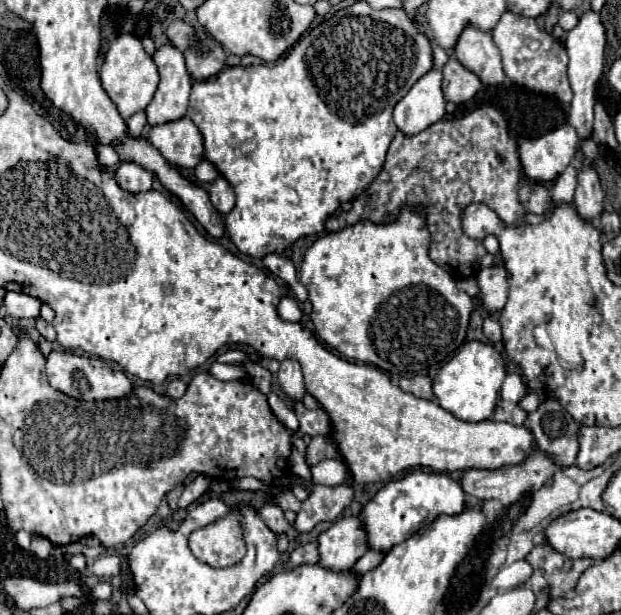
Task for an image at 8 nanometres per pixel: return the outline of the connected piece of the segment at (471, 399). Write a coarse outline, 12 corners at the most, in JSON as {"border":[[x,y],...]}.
{"border":[[466,342],[438,370],[434,396],[466,422],[494,414],[506,364]]}

